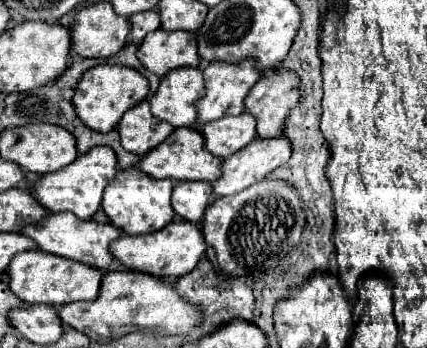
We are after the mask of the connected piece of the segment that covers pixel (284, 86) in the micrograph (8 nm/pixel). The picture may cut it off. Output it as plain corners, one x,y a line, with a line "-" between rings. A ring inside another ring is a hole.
269,72
255,82
245,98
245,110
257,120
259,138
277,138
289,110
299,102
299,78
293,72

